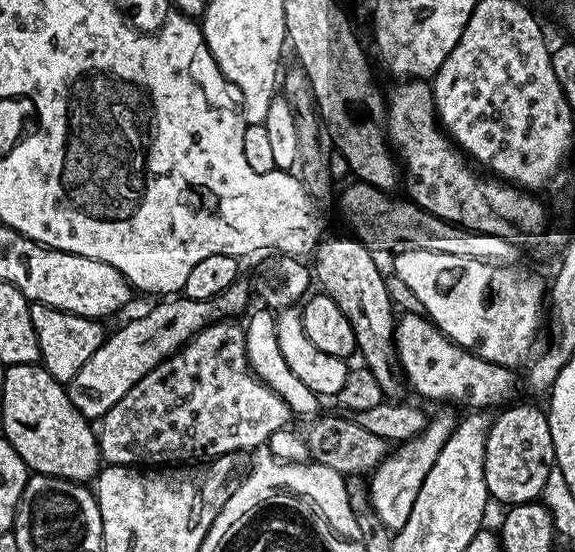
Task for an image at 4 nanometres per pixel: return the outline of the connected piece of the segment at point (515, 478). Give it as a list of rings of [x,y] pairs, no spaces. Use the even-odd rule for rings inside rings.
[[[516,404],[513,408],[505,407],[499,417],[493,419],[486,440],[486,486],[488,495],[503,506],[530,504],[541,499],[541,492],[556,462],[554,438],[550,438],[550,422],[543,407],[535,408],[532,404]]]

